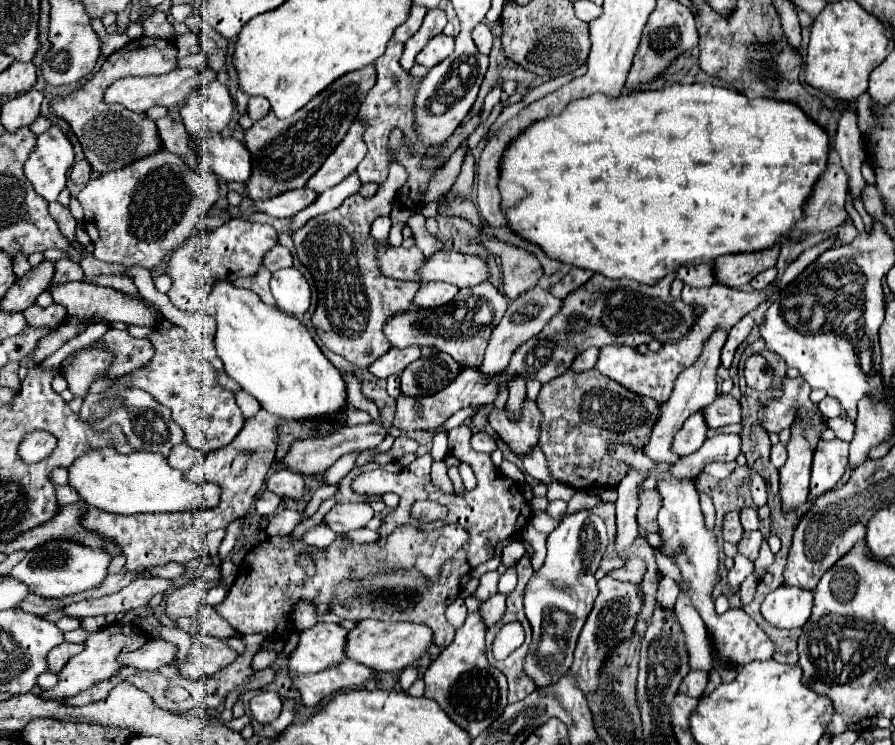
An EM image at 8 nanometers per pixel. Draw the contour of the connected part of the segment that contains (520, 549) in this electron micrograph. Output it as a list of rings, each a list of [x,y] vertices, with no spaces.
[[[513,540],[513,542],[509,542],[509,544],[503,548],[503,552],[501,552],[501,562],[503,562],[505,568],[511,568],[511,566],[517,564],[517,560],[519,560],[523,554],[525,554],[525,546],[523,546],[519,540]]]

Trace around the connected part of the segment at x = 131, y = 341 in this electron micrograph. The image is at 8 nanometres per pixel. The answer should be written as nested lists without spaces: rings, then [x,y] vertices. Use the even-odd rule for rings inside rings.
[[[109,328],[101,338],[101,346],[105,346],[113,354],[111,366],[103,372],[103,378],[119,378],[135,368],[145,366],[145,360],[153,356],[153,346],[145,338],[133,338],[129,332],[121,332]]]

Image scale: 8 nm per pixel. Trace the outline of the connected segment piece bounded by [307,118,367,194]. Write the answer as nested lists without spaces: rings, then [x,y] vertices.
[[[355,118],[341,144],[337,144],[337,148],[327,156],[325,164],[315,172],[313,180],[309,180],[307,186],[313,188],[317,194],[321,194],[327,188],[337,186],[349,174],[353,174],[367,152],[363,142],[363,132],[365,126],[359,122],[359,118]]]

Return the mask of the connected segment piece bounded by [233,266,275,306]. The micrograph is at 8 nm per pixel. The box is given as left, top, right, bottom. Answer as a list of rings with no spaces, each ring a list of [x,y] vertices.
[[[261,266],[261,272],[249,280],[235,280],[233,286],[235,288],[247,288],[247,290],[253,290],[265,304],[269,306],[275,306],[275,300],[269,292],[269,278],[271,278],[271,272],[267,268]]]

